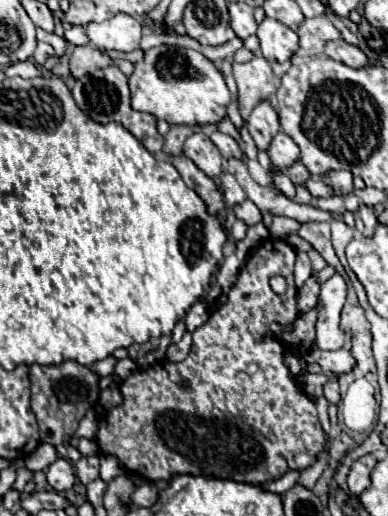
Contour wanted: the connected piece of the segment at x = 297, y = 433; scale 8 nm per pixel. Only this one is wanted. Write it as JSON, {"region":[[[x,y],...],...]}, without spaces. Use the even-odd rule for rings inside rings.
{"region":[[[272,237],[266,239],[250,253],[246,265],[238,271],[236,283],[230,287],[226,301],[212,307],[208,321],[194,331],[192,351],[184,361],[173,363],[164,360],[148,369],[134,371],[122,381],[120,389],[124,395],[124,403],[106,413],[106,419],[100,421],[100,429],[96,433],[96,443],[102,453],[116,455],[126,471],[148,481],[170,481],[174,475],[206,475],[216,479],[230,479],[236,483],[242,481],[248,485],[260,485],[264,481],[280,479],[288,471],[288,467],[304,471],[306,467],[314,465],[316,457],[326,447],[326,433],[318,421],[316,403],[296,385],[288,365],[284,363],[284,341],[280,341],[270,331],[270,323],[278,323],[286,333],[290,333],[298,317],[294,259],[296,251],[286,241]],[[276,275],[284,277],[288,283],[284,295],[276,295],[270,287],[270,279]],[[248,361],[256,361],[260,373],[246,375],[244,369]],[[184,379],[190,381],[188,391],[180,387]]]}

